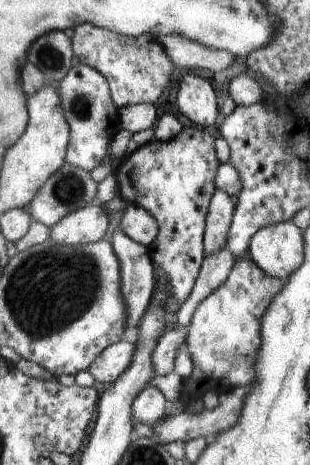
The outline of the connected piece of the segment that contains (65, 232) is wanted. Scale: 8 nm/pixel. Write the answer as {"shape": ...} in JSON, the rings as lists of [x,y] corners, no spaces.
{"shape":[[[89,203],[82,209],[66,214],[50,228],[51,240],[64,245],[96,243],[108,236],[112,225],[104,204]]]}

